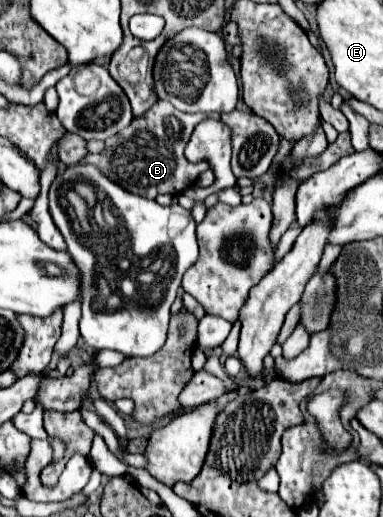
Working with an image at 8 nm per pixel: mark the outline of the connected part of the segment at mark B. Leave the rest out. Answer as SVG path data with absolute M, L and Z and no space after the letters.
M158 100L142 118L134 118L122 134L108 138L102 154L88 154L82 164L98 166L104 174L108 174L108 178L122 184L132 194L140 194L144 198L156 198L158 194L176 196L192 186L204 170L208 170L206 164L190 164L184 158L184 146L190 140L194 126L204 118L218 118L218 114L184 114L170 102Z

